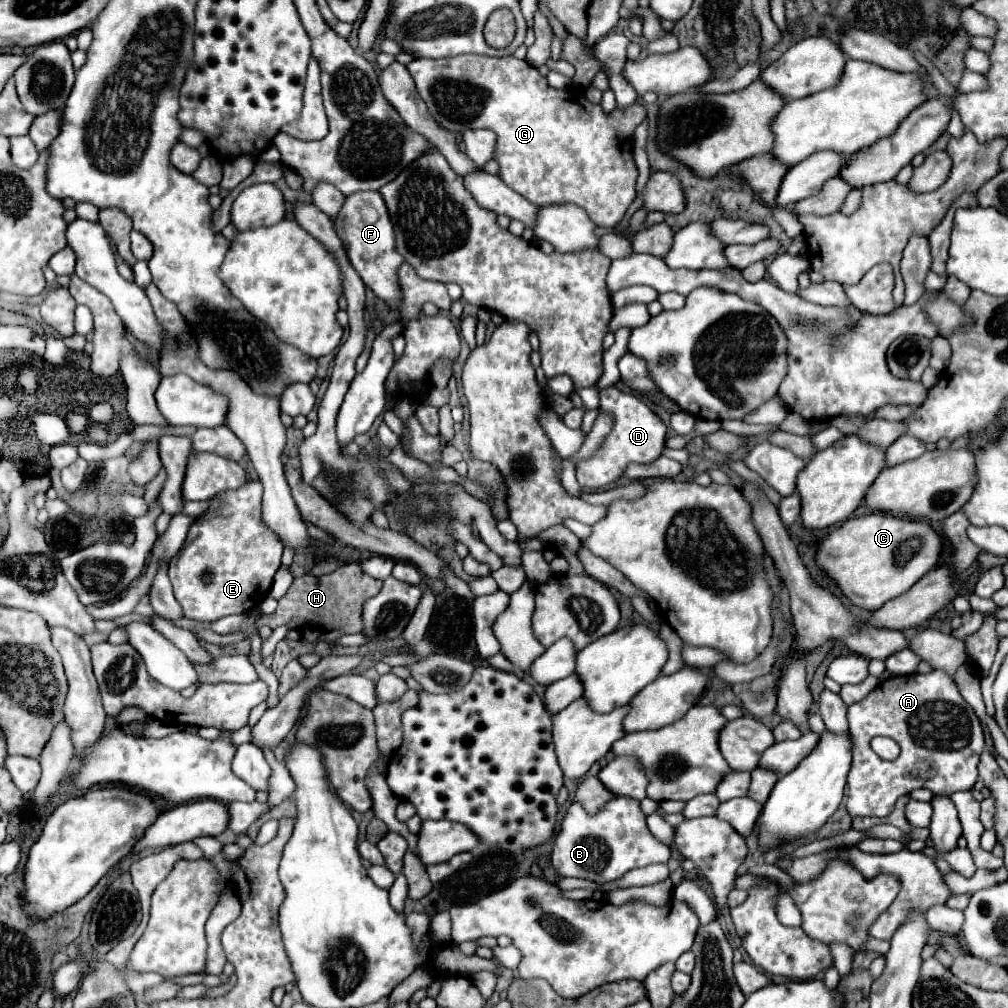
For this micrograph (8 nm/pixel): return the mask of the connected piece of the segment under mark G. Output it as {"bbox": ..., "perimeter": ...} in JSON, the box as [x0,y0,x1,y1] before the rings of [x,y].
{"bbox":[407,55,645,229],"perimeter":[[[457,55],[445,59],[413,59],[407,65],[407,71],[415,81],[419,97],[443,129],[453,133],[491,129],[497,135],[495,159],[501,165],[499,177],[533,205],[575,203],[587,211],[595,225],[613,229],[635,201],[637,167],[633,161],[631,139],[635,127],[645,119],[645,107],[641,103],[631,105],[625,111],[615,109],[611,115],[605,115],[601,105],[589,103],[581,89],[567,93],[563,93],[563,89],[553,89],[535,67],[515,57],[499,59],[485,55]]]}

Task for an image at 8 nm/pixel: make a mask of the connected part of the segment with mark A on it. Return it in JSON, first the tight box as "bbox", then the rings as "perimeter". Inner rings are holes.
{"bbox":[847,671,985,817],"perimeter":[[[945,671],[889,677],[863,701],[851,705],[847,719],[853,737],[853,767],[847,783],[847,811],[851,817],[887,817],[901,795],[921,787],[935,795],[973,789],[979,755],[985,747],[983,729]],[[879,735],[899,743],[901,755],[895,761],[877,759],[877,753],[871,751],[871,739]]]}

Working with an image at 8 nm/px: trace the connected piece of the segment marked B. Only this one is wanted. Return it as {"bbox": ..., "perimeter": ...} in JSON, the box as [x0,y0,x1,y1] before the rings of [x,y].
{"bbox":[551,797,671,883],"perimeter":[[[615,797],[607,801],[595,815],[585,813],[579,803],[573,803],[555,835],[551,861],[563,877],[579,877],[595,883],[615,881],[635,867],[647,867],[651,863],[667,863],[671,849],[653,837],[647,829],[645,813],[639,801],[627,797]]]}

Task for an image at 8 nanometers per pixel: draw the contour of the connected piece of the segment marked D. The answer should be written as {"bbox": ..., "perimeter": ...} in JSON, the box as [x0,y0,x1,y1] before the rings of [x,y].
{"bbox":[577,387,667,489],"perimeter":[[[607,387],[601,391],[601,407],[603,411],[611,413],[615,417],[615,425],[611,435],[605,439],[605,443],[597,449],[597,453],[579,463],[577,471],[577,481],[581,487],[589,489],[601,489],[615,479],[621,477],[625,467],[629,463],[651,463],[655,461],[665,447],[665,435],[667,435],[667,425],[649,409],[649,405],[639,399],[633,393],[623,393],[617,387]]]}

